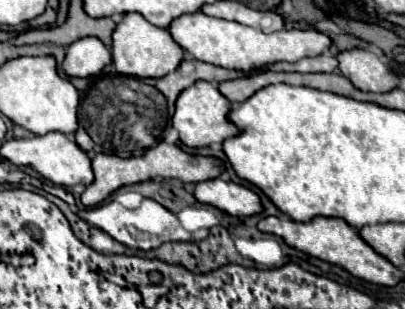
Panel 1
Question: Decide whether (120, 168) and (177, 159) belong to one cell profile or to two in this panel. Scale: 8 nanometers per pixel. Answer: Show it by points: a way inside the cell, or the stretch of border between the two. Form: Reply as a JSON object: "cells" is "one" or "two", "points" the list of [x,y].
{"cells":"one","points":[[148,169]]}

